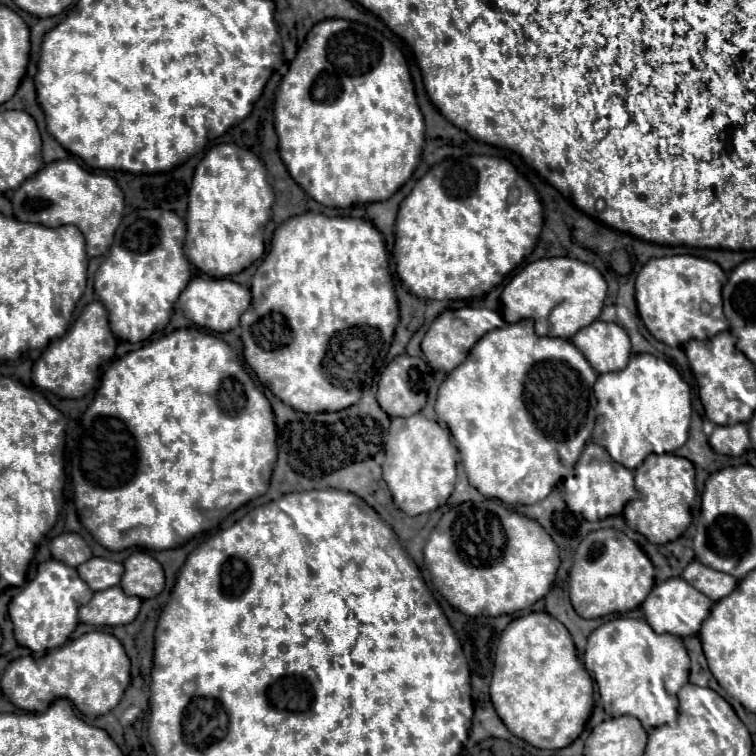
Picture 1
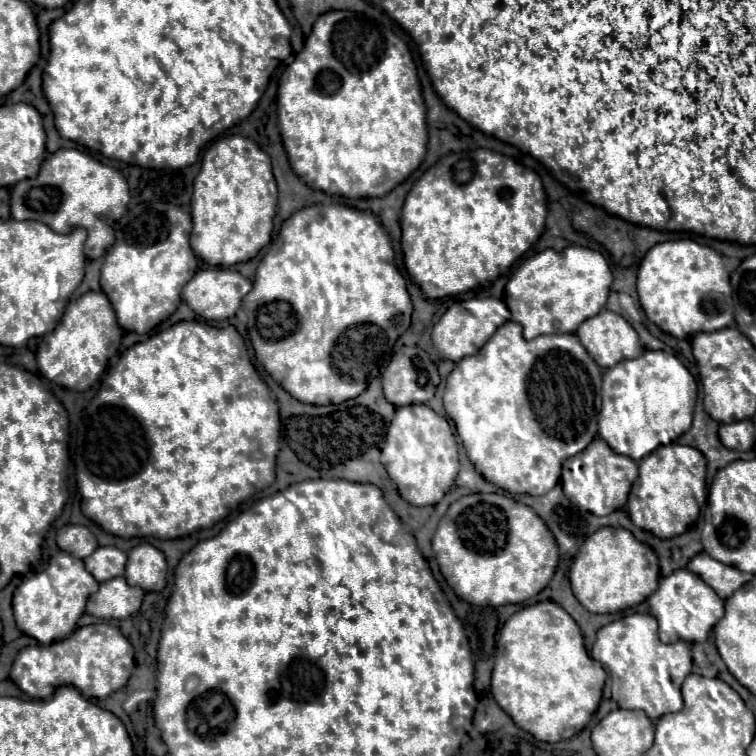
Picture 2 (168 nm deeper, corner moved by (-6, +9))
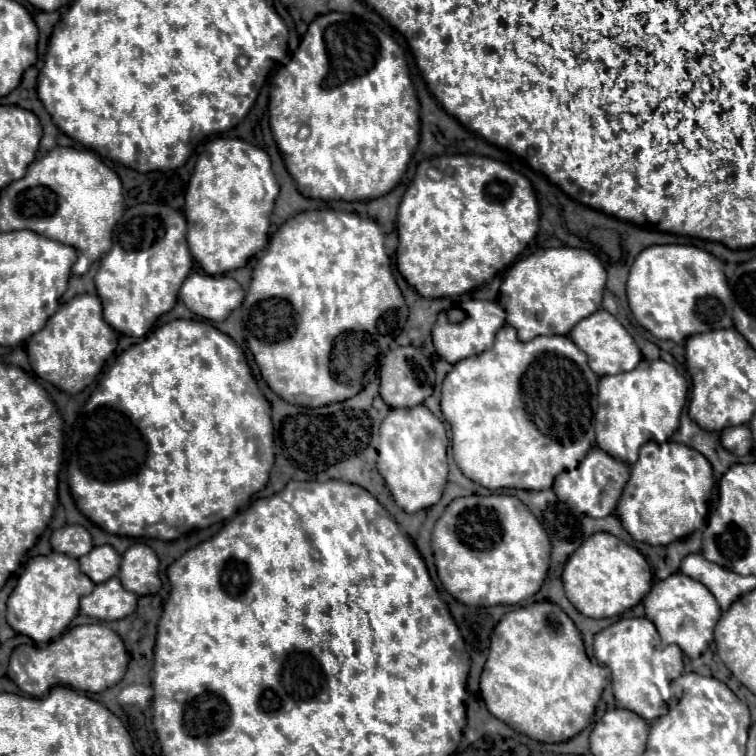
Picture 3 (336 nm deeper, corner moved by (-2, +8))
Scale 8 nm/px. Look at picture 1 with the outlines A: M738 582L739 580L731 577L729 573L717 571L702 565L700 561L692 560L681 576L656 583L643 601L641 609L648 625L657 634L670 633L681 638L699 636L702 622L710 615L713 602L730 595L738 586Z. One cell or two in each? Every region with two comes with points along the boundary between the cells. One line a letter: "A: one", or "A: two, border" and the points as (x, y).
A: two, border (681, 576), (699, 592), (703, 592), (712, 602)

